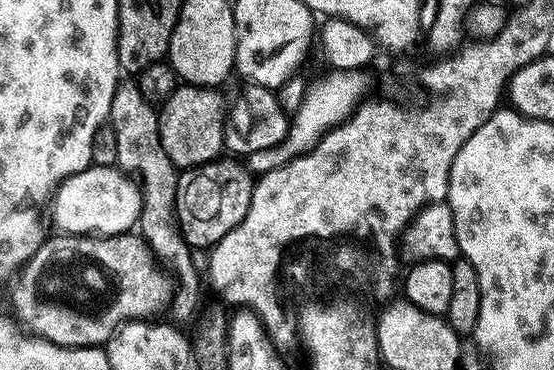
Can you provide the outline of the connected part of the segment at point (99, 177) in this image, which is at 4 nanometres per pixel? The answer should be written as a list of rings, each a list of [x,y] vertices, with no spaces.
[[[91,164],[90,168],[80,171],[76,175],[72,175],[66,181],[58,186],[58,190],[54,192],[52,198],[52,206],[54,205],[54,221],[59,225],[61,232],[66,235],[101,235],[111,237],[117,233],[129,233],[138,225],[138,217],[142,214],[142,190],[139,182],[135,180],[131,174],[115,167],[114,165],[95,165]]]

